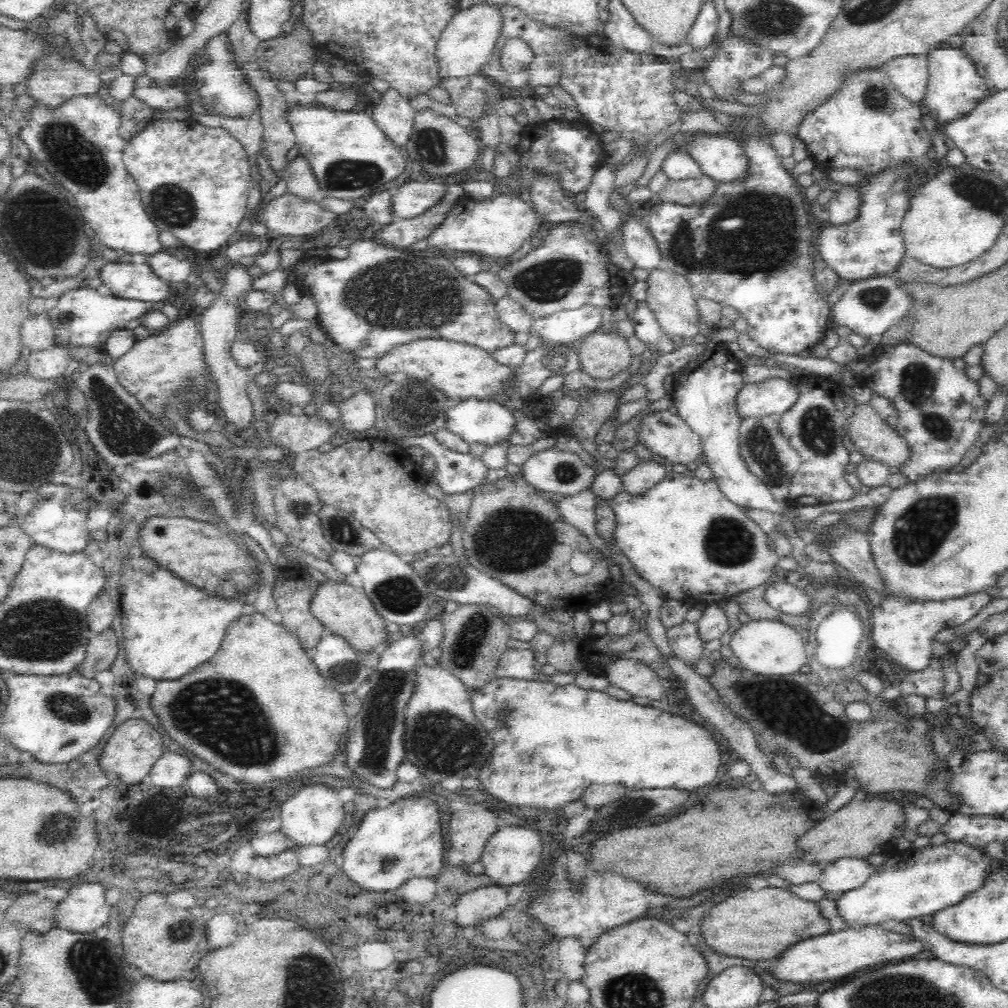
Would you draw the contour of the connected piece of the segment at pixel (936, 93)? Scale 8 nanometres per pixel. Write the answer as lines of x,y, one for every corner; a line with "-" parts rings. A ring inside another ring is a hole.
940,43
928,53
927,59
929,81
922,107
938,122
940,127
968,117
976,104
990,94
972,61
960,49
942,46

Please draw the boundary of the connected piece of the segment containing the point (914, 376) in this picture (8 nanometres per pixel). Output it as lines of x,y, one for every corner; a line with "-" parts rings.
900,343
882,346
882,352
876,356
876,360
863,369
864,386
894,401
898,413
895,429
910,446
910,461
901,468
909,482
926,475
959,468
959,463
980,436
982,428
989,424
985,415
988,400
980,394
979,382
966,376
964,358
943,358
921,350
914,344

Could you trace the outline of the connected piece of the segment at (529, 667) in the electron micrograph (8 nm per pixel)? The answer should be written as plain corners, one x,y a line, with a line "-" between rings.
507,648
500,655
496,675
500,678
548,682
550,677
544,674
543,665
536,661
534,653
528,648
526,650

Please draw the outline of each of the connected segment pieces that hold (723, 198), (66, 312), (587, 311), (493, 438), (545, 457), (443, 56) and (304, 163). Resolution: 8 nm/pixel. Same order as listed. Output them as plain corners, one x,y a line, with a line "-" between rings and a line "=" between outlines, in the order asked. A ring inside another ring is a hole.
740,135
738,136
740,144
744,145
746,153
750,155
750,176
744,182
719,183
716,194
704,205
679,205
673,202
662,202
654,204
650,210
643,213
642,221
645,230
649,236
656,241
657,249
661,254
661,263
658,268
670,268
680,273
694,286
699,298
712,300
720,303
722,306
732,306
738,310
740,315
746,319
745,330
747,332
746,341
758,352
769,354
786,354
798,355
804,350
811,351
814,346
819,344
824,333
830,329
831,311
828,305
828,297
822,298
817,296
814,290
814,281
812,280
812,261
809,253
809,246
812,244
812,228
810,227
813,217
807,205
805,197
802,195
802,188
794,181
793,173
784,169
781,164
781,155
771,146
768,135
=
80,288
80,290
64,292
62,296
58,297
56,306
48,312
54,324
56,345
69,342
69,344
75,346
104,348
104,344
113,331
126,329
126,325
131,320
136,320
136,318
152,312
154,306
159,306
159,304
157,302
120,298
112,294
104,296
96,290
=
586,305
577,310
535,318
530,333
536,333
543,342
577,345
580,339
603,325
602,310
602,307
=
470,399
448,410
446,428
461,436
469,445
474,442
496,446
510,441
516,432
516,416
501,403
487,399
=
557,448
533,454
522,466
525,468
524,479
532,488
562,496
591,490
598,474
578,454
=
476,4
470,8
461,9
461,10
458,9
457,13
452,17
452,20
448,22
448,24
444,27
444,30
442,30
442,32
440,33
440,36
438,37
438,40
435,46
437,78
440,78
440,82
438,82
438,84
441,84
441,80
444,80
444,78
460,78
466,75
478,74
480,67
485,62
488,62
489,58
491,57
491,52
493,51
493,46
495,44
495,40
496,40
497,34
499,33
500,27
501,27
501,18
500,18
500,15
498,14
498,11
493,7
493,5
=
296,155
287,170
287,192
298,195
304,199
312,199
320,195
316,175
312,165
304,155

